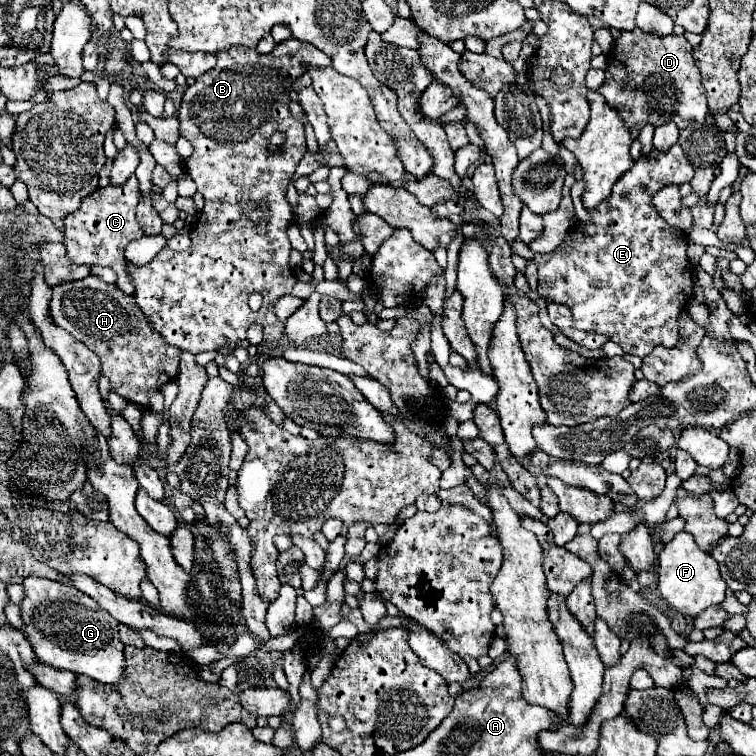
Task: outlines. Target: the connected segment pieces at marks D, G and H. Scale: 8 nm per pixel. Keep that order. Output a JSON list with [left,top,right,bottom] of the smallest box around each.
[[598,27,708,129],[20,575,124,683],[50,275,178,407]]

